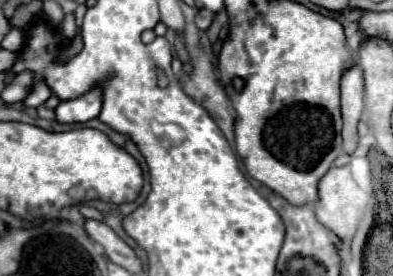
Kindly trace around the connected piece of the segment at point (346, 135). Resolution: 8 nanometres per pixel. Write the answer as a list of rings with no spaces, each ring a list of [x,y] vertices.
[[[359,66],[347,70],[341,78],[341,110],[343,110],[343,150],[353,154],[357,148],[357,124],[363,110],[363,72]]]

